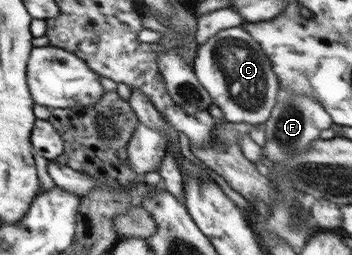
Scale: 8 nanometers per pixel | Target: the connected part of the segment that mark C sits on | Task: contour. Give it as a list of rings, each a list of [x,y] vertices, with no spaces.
[[[244,27],[220,28],[212,38],[199,45],[193,71],[200,84],[211,96],[213,104],[216,104],[224,113],[227,122],[258,125],[269,119],[271,110],[277,101],[277,92],[280,89],[279,78],[273,71],[272,63],[260,44],[252,38],[252,35]]]

